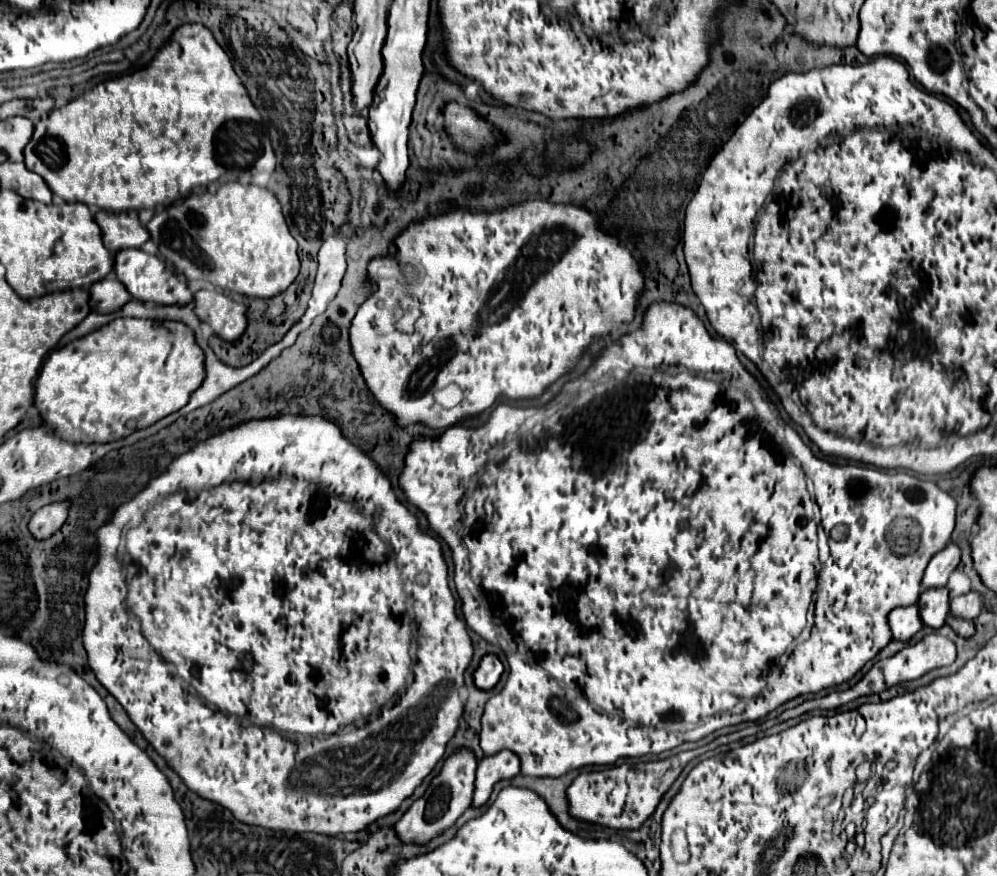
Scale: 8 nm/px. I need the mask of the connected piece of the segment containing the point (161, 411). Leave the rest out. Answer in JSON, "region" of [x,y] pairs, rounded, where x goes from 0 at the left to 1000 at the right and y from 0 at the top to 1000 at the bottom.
{"region":[[[119,362],[49,403],[39,433],[35,435],[35,465],[41,469],[45,485],[51,485],[61,501],[109,506],[180,469],[190,460],[192,449],[198,446],[204,435],[206,405],[190,371],[182,366]]]}

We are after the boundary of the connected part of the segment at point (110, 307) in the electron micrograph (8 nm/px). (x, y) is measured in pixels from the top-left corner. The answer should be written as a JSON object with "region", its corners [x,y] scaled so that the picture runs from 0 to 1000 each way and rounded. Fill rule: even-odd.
{"region":[[[103,318],[91,328],[93,355],[113,357],[113,355],[119,355],[129,341],[131,341],[131,334],[117,318]]]}

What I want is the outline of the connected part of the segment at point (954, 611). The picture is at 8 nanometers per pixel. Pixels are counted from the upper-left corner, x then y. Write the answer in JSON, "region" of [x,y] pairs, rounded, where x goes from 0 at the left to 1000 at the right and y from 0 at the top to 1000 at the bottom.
{"region":[[[972,675],[968,679],[954,684],[954,702],[966,704],[966,707],[978,707],[984,700],[984,679],[980,675]]]}

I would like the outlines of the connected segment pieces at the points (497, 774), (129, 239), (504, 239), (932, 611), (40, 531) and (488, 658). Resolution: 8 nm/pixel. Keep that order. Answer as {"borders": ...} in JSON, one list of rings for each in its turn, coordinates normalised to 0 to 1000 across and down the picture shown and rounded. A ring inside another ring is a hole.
{"borders":[[[[501,857],[498,862],[484,864],[478,873],[478,889],[476,889],[476,903],[474,903],[474,921],[482,921],[492,910],[492,903],[498,892],[513,889],[521,882],[519,864],[513,857]]],[[[99,241],[95,250],[103,261],[103,277],[111,287],[111,291],[121,284],[129,284],[117,280],[143,280],[149,273],[149,264],[139,252],[137,241],[125,241],[125,243]]],[[[529,227],[525,232],[511,234],[507,239],[498,241],[472,241],[472,239],[458,239],[448,241],[442,248],[428,248],[418,255],[410,255],[406,264],[402,264],[396,273],[396,280],[400,284],[398,293],[374,293],[368,303],[368,321],[376,325],[376,332],[362,346],[358,353],[358,360],[350,376],[350,389],[352,389],[352,403],[354,410],[360,417],[360,424],[366,433],[368,444],[374,449],[378,460],[394,474],[398,481],[398,487],[410,487],[416,483],[428,485],[430,490],[448,490],[458,483],[464,483],[472,476],[482,474],[486,467],[490,467],[494,460],[507,455],[507,458],[521,458],[521,455],[539,455],[545,451],[549,442],[559,437],[563,430],[577,424],[581,410],[591,398],[591,394],[597,387],[609,387],[615,382],[615,378],[623,369],[633,369],[639,357],[641,339],[647,330],[647,314],[641,307],[641,298],[635,293],[631,284],[627,284],[619,268],[607,266],[601,255],[601,245],[579,234],[563,234],[563,232],[551,232],[551,229],[539,229]],[[414,350],[422,353],[422,362],[416,366],[414,380],[404,380],[398,376],[398,364],[404,362],[406,355],[412,355]],[[458,437],[464,444],[464,458],[462,462],[454,467],[444,467],[436,460],[434,449]]],[[[950,670],[926,675],[920,691],[922,691],[924,707],[928,713],[932,713],[936,718],[946,716],[948,707],[952,702],[952,675],[950,675]]],[[[61,572],[61,574],[51,574],[41,579],[29,595],[29,608],[33,611],[33,615],[37,618],[45,618],[49,615],[67,592],[67,581],[69,574]]],[[[486,748],[480,764],[476,766],[476,782],[480,787],[494,787],[501,780],[505,766],[505,757],[498,748]]]]}

